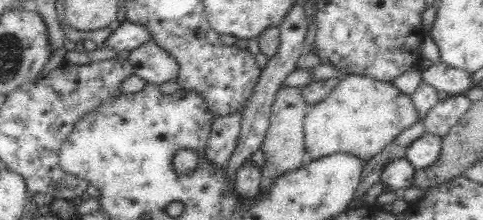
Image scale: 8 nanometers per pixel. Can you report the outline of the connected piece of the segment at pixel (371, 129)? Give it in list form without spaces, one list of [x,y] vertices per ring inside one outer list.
[[[347,74],[324,99],[308,108],[303,121],[304,152],[307,159],[312,160],[333,153],[346,153],[366,163],[382,153],[403,129],[416,120],[411,96],[399,92],[391,82]]]

